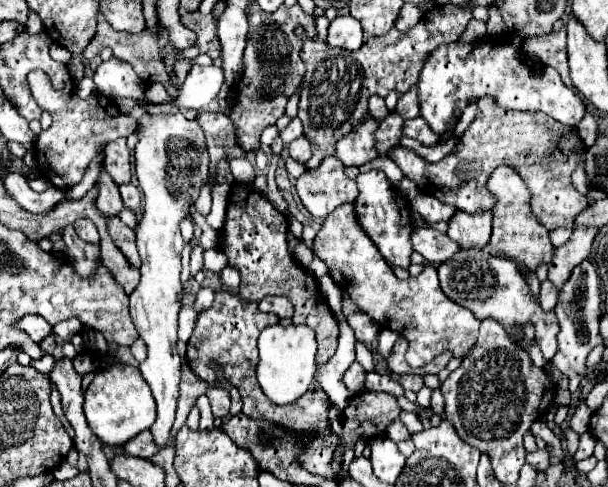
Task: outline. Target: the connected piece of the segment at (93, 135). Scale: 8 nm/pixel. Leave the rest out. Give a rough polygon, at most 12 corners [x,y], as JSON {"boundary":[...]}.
{"boundary":[[27,81],[53,117],[35,143],[37,169],[65,191],[135,119],[115,101]]}

